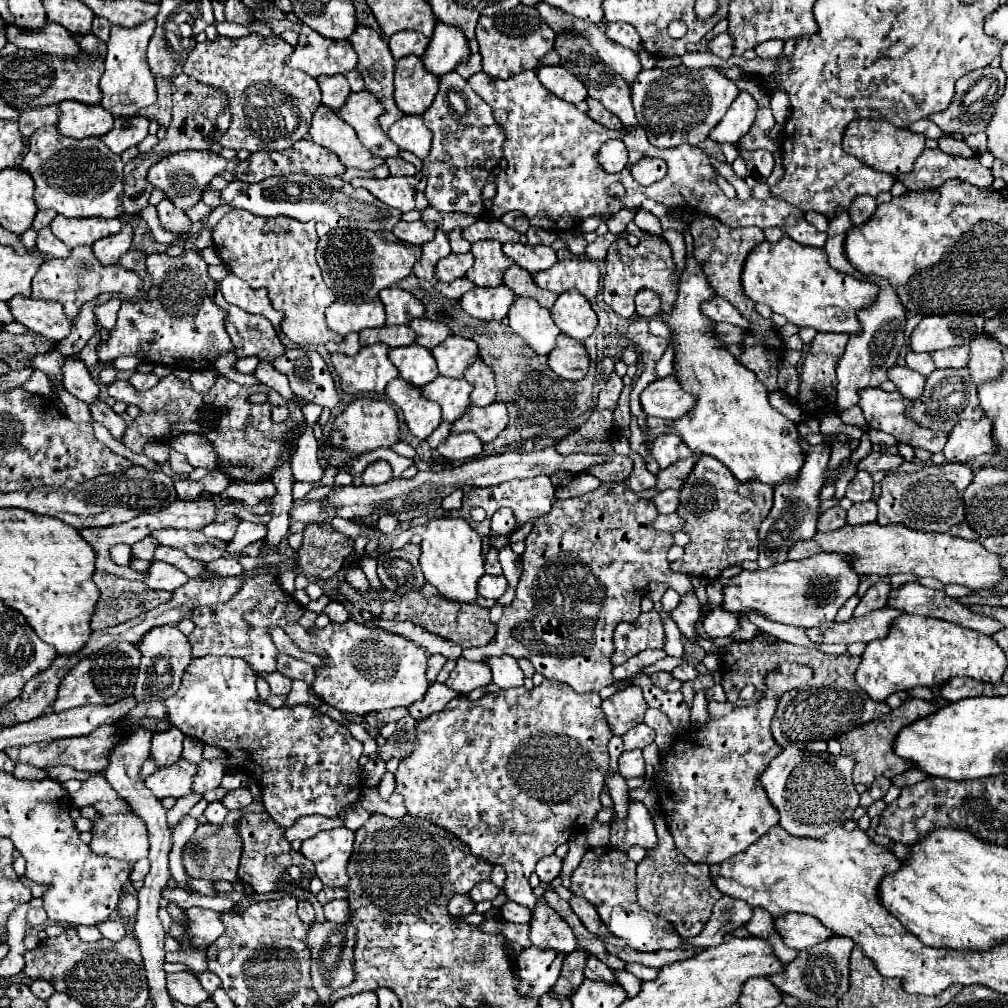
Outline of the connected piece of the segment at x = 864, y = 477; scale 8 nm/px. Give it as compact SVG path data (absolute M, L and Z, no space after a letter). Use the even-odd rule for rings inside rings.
M858 471L856 477L850 481L850 485L846 489L846 497L852 499L854 503L870 501L872 499L872 487L874 487L872 477L868 473L864 473L864 471Z

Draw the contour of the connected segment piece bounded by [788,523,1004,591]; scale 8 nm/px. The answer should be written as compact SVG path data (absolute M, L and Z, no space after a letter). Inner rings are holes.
M878 523L868 525L846 525L836 531L820 533L808 541L796 541L788 549L788 559L806 559L820 551L826 553L844 553L850 561L850 567L858 575L896 575L896 573L914 573L918 577L934 577L942 583L958 583L972 591L978 589L992 589L996 581L1000 581L1002 569L998 565L998 559L994 553L988 553L982 543L966 541L962 537L952 537L944 533L924 533L914 531L904 525L888 525L882 527Z

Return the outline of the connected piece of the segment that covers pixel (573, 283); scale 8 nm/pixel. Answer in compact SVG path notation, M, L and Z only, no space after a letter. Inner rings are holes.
M574 257L558 261L550 269L536 273L534 281L556 295L576 289L586 299L594 299L600 289L600 269L598 263L588 257Z

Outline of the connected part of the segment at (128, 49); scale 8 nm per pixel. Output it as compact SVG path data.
M148 19L136 27L122 27L112 25L110 39L108 39L108 53L106 53L106 71L100 79L102 89L102 103L104 109L110 109L112 115L132 117L138 113L138 109L148 107L156 103L156 85L154 75L146 61L146 47L154 33L156 19Z

